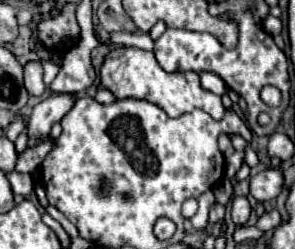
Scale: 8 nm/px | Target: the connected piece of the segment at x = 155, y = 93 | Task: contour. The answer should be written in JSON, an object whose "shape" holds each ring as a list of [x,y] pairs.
{"shape":[[[132,46],[110,50],[104,56],[104,64],[100,66],[100,88],[110,90],[118,100],[124,98],[148,100],[160,106],[172,118],[182,116],[184,112],[192,112],[194,108],[208,112],[214,120],[220,120],[224,116],[224,106],[220,96],[204,90],[200,86],[200,78],[196,72],[164,72],[156,62],[154,52],[150,50],[140,50]]]}

